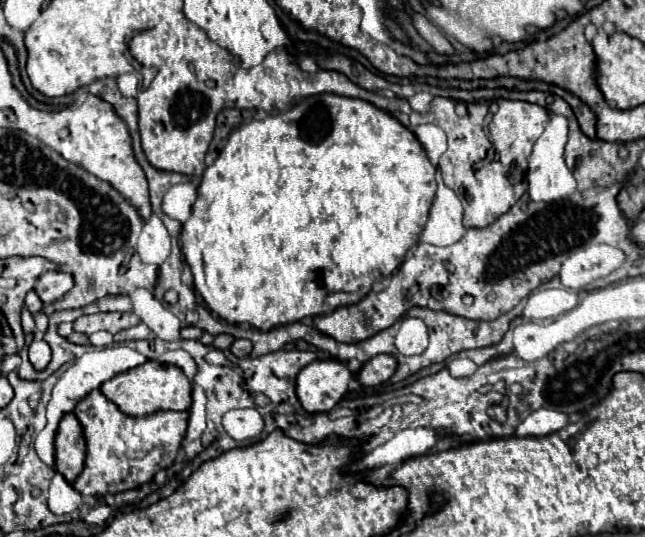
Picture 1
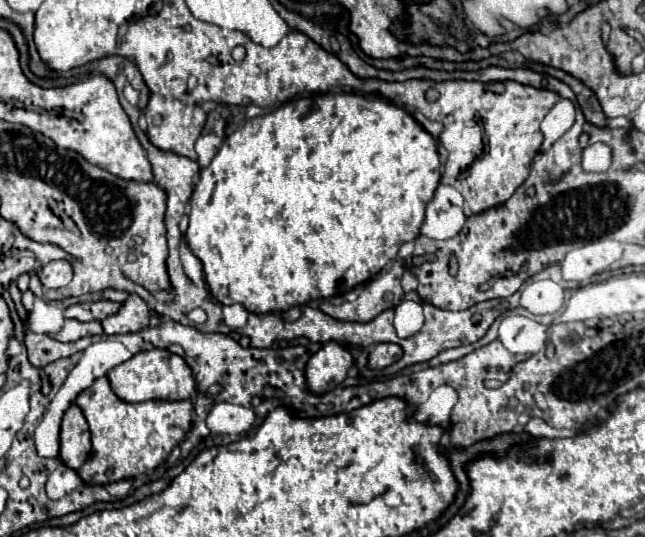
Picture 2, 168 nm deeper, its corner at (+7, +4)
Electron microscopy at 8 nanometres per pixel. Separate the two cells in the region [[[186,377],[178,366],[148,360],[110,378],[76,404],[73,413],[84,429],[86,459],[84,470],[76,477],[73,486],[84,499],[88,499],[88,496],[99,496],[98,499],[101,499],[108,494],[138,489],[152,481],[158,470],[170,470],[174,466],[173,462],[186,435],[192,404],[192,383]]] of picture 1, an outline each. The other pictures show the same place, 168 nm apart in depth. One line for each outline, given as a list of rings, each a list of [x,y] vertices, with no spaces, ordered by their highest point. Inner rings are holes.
[[[148,360],[136,368],[110,378],[99,389],[128,416],[147,416],[158,410],[189,411],[192,404],[192,383],[186,377],[178,366]]]
[[[100,389],[89,392],[85,398],[76,404],[73,413],[84,429],[86,440],[84,470],[73,483],[73,486],[84,499],[88,499],[88,496],[99,496],[98,499],[101,499],[108,494],[113,495],[132,488],[138,489],[142,484],[152,481],[158,470],[170,470],[174,466],[173,462],[185,438],[190,417],[187,410],[158,410],[152,414],[147,414],[147,416],[128,416],[114,402],[108,400]]]

